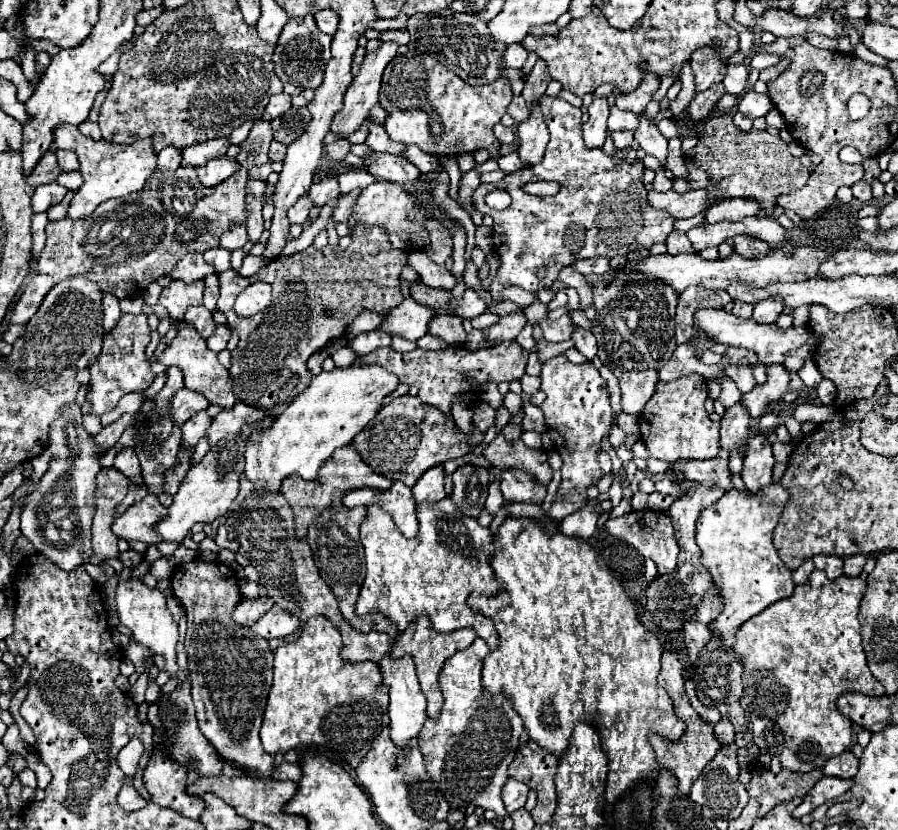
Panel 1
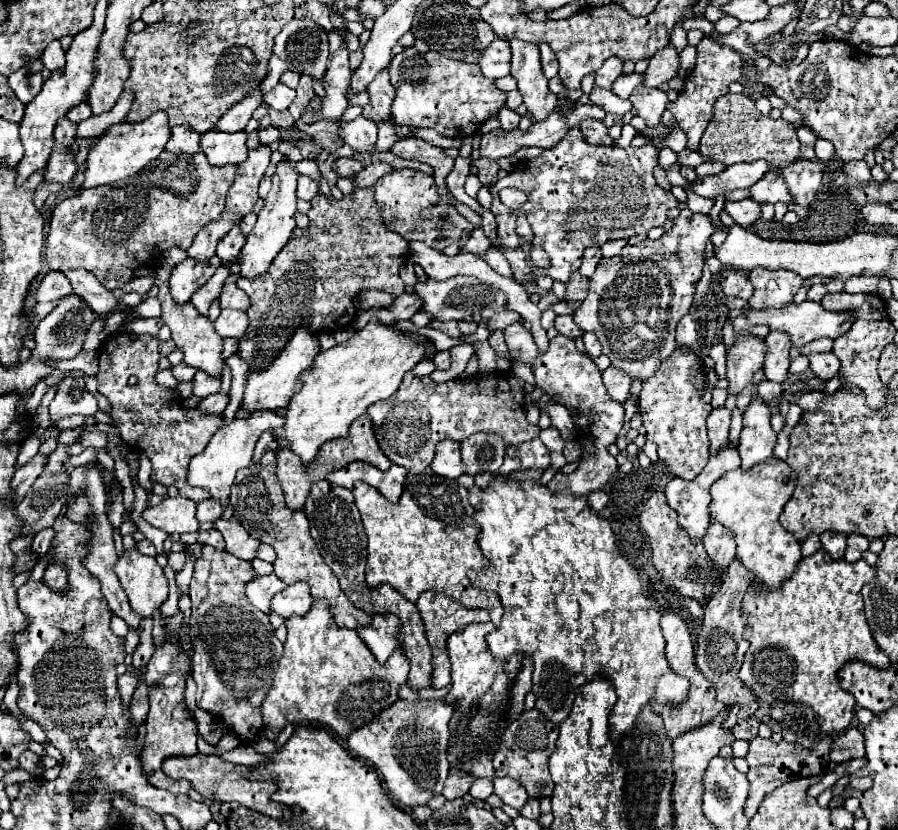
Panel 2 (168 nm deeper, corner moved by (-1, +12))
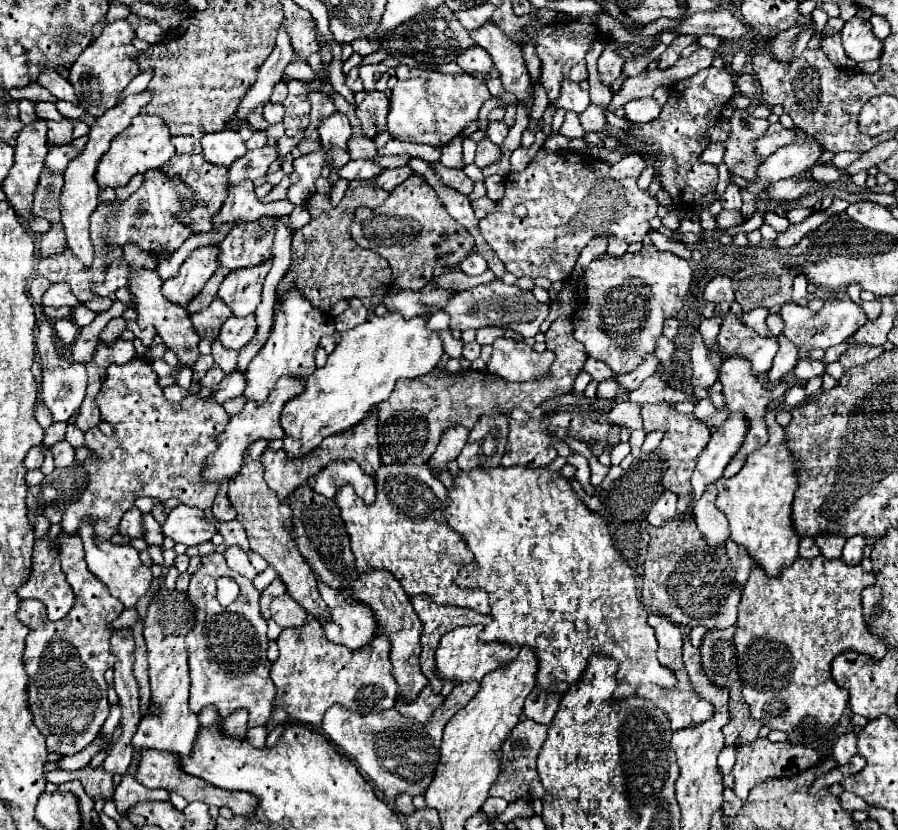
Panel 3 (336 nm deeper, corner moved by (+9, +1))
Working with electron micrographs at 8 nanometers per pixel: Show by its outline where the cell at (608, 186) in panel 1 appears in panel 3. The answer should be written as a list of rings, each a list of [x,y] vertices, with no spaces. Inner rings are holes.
[[[539,152],[537,158],[519,174],[505,176],[505,194],[495,202],[495,210],[479,220],[479,230],[487,244],[495,250],[505,268],[517,278],[549,278],[551,282],[565,282],[575,266],[575,256],[587,246],[593,238],[617,238],[627,244],[641,242],[649,232],[649,220],[657,216],[657,200],[649,190],[641,190],[637,186],[639,174],[645,170],[647,162],[637,152],[627,154],[619,164],[607,164],[589,154],[545,154]],[[523,204],[527,208],[525,218],[515,218],[511,214],[511,206]]]

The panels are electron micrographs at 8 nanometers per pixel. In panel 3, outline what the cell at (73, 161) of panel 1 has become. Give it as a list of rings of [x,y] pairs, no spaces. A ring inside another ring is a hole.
[[[65,120],[65,124],[53,124],[49,122],[49,132],[47,132],[49,144],[53,146],[65,146],[73,142],[73,122]]]

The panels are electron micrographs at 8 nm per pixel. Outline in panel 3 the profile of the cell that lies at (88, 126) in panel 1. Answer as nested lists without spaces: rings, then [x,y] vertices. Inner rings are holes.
[[[37,102],[35,114],[45,118],[45,120],[53,120],[53,122],[63,122],[65,120],[65,116],[55,108],[53,102]]]

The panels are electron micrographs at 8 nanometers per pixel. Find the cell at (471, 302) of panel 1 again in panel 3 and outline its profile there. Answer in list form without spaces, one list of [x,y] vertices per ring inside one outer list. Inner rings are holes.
[[[495,280],[491,284],[481,284],[465,292],[453,292],[449,296],[449,302],[445,306],[445,312],[449,314],[451,322],[449,328],[457,330],[467,330],[467,328],[483,328],[483,326],[499,326],[499,328],[509,328],[519,332],[521,336],[535,336],[541,328],[541,324],[547,318],[549,304],[533,304],[531,292],[525,292],[517,286],[507,286],[501,280]]]

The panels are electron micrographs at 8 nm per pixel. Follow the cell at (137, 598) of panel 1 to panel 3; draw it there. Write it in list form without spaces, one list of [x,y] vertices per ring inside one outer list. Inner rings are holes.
[[[83,522],[81,528],[79,528],[79,536],[83,540],[83,546],[85,546],[85,560],[87,560],[87,566],[89,570],[109,588],[109,592],[121,600],[121,604],[125,608],[135,608],[137,600],[143,598],[149,588],[151,588],[151,580],[153,580],[153,574],[149,570],[149,566],[143,566],[141,560],[139,560],[139,552],[135,548],[131,548],[129,544],[125,546],[115,546],[111,542],[101,542],[93,536],[93,526],[91,522]]]

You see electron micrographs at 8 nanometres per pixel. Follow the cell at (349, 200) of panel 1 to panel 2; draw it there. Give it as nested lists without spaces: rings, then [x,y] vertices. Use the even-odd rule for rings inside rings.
[[[381,161],[379,163],[371,163],[361,173],[355,175],[353,183],[359,185],[359,187],[371,187],[371,185],[375,185],[375,181],[379,181],[381,177],[385,177],[391,171],[393,171],[393,165],[391,163],[381,163]]]

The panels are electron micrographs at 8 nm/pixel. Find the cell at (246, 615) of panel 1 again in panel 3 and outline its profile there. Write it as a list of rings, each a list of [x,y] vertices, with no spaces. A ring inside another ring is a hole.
[[[273,580],[263,592],[261,592],[261,600],[259,600],[259,604],[261,604],[261,616],[265,618],[265,620],[269,620],[269,604],[271,604],[271,600],[275,598],[275,596],[281,596],[281,594],[285,594],[285,586],[281,584],[281,580]]]

